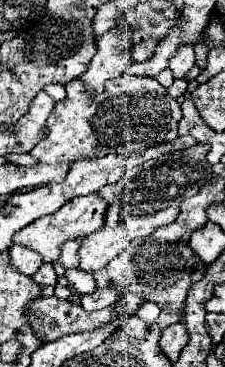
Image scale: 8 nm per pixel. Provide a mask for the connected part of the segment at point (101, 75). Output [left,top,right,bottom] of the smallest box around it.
[77,30,135,96]

